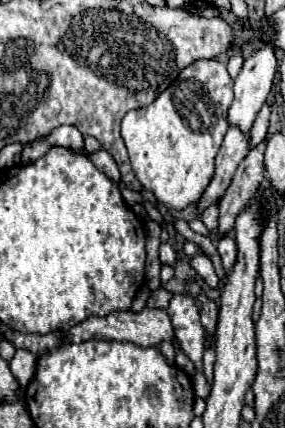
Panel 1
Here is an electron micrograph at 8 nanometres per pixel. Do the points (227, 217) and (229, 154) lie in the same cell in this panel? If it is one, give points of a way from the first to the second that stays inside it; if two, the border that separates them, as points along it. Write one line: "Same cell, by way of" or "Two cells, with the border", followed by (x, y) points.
Two cells, with the border (218, 205), (220, 199), (225, 195), (227, 188), (231, 185), (231, 180), (239, 164), (247, 157), (250, 149)

